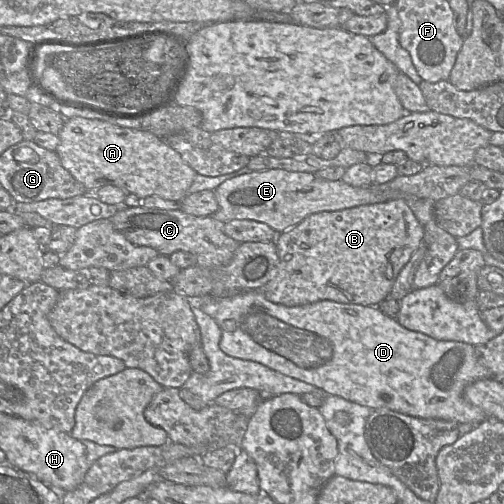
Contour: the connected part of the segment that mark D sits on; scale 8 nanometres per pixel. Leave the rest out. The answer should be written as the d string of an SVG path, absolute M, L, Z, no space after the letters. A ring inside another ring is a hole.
M261 290L240 292L229 297L190 298L193 306L197 305L203 312L212 317L222 331L219 343L220 349L227 355L261 363L275 371L292 378L312 384L328 394L337 395L345 400L367 406L371 409L387 408L405 415L421 419L441 419L458 424L471 423L478 425L489 419L479 407L468 402L464 397L465 388L478 380L493 378L491 372L480 362L475 347L458 341L443 341L431 338L421 332L411 331L399 324L397 319L385 315L377 306L363 306L360 304L344 304L331 300L320 300L299 306L288 307L269 301Z

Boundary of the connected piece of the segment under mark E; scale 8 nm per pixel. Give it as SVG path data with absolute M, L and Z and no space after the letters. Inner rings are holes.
M285 169L254 171L224 181L215 190L219 205L212 215L226 224L233 219L255 220L267 224L278 234L300 223L307 216L337 211L359 205L375 204L389 200L375 185L354 187L344 181L319 179L311 172L292 172Z

